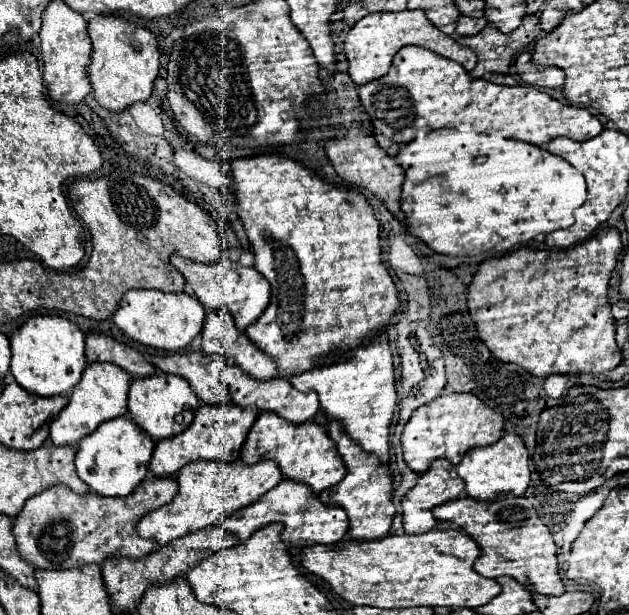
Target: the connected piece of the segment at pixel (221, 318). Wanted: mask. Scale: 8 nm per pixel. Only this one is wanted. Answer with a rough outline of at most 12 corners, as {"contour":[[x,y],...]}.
{"contour":[[228,308],[212,310],[202,328],[204,354],[232,358],[258,380],[278,376],[236,328]]}

